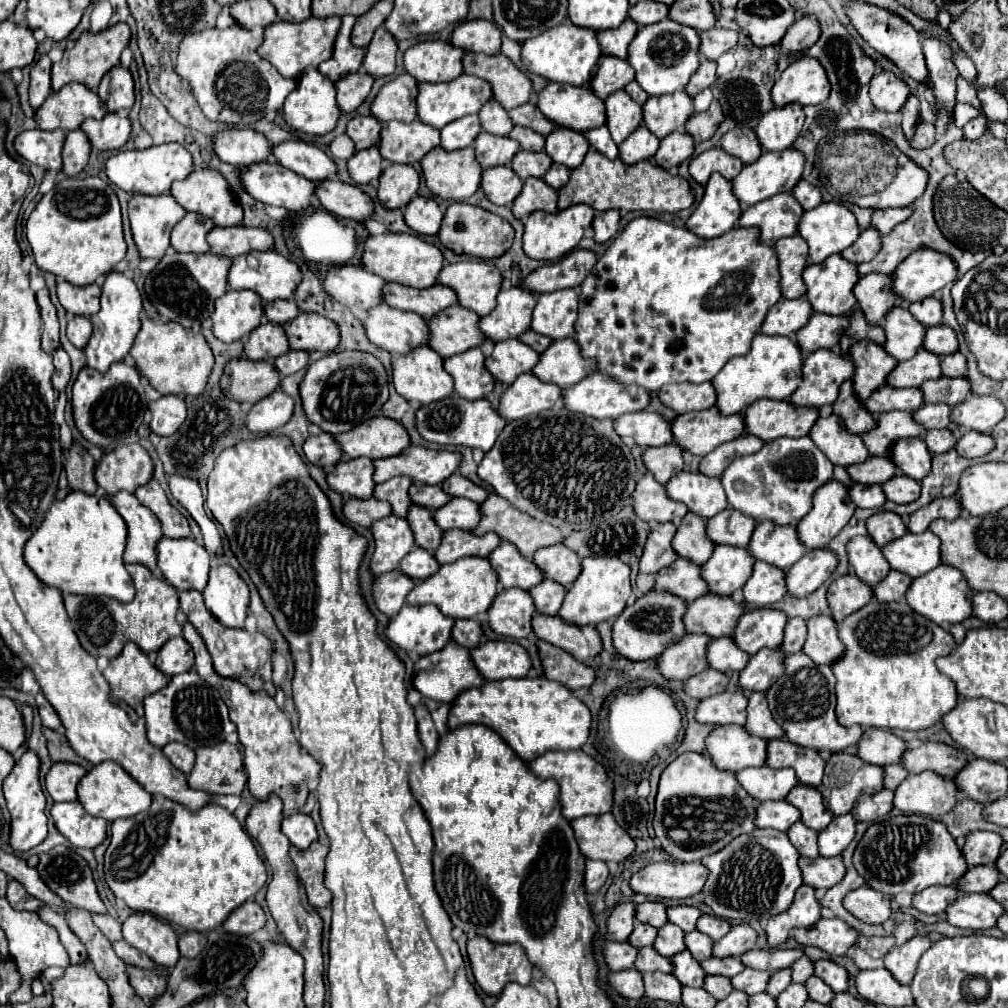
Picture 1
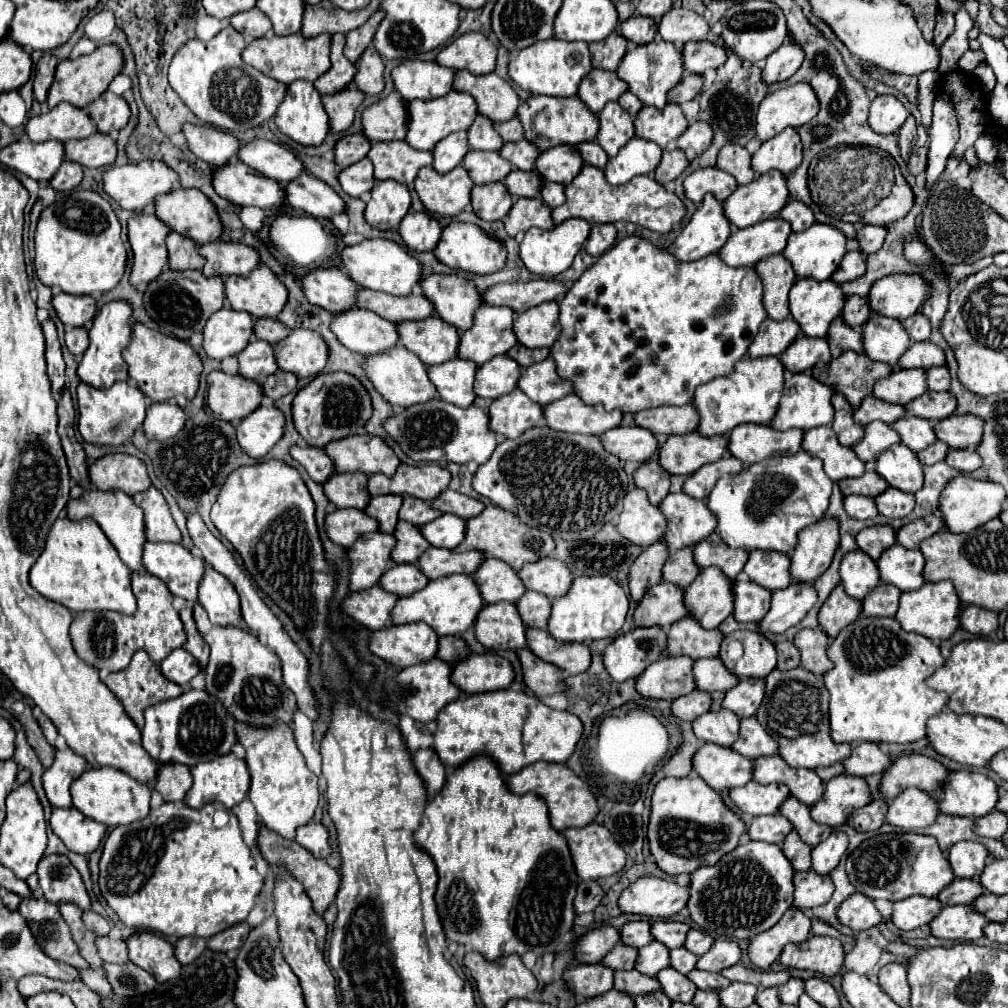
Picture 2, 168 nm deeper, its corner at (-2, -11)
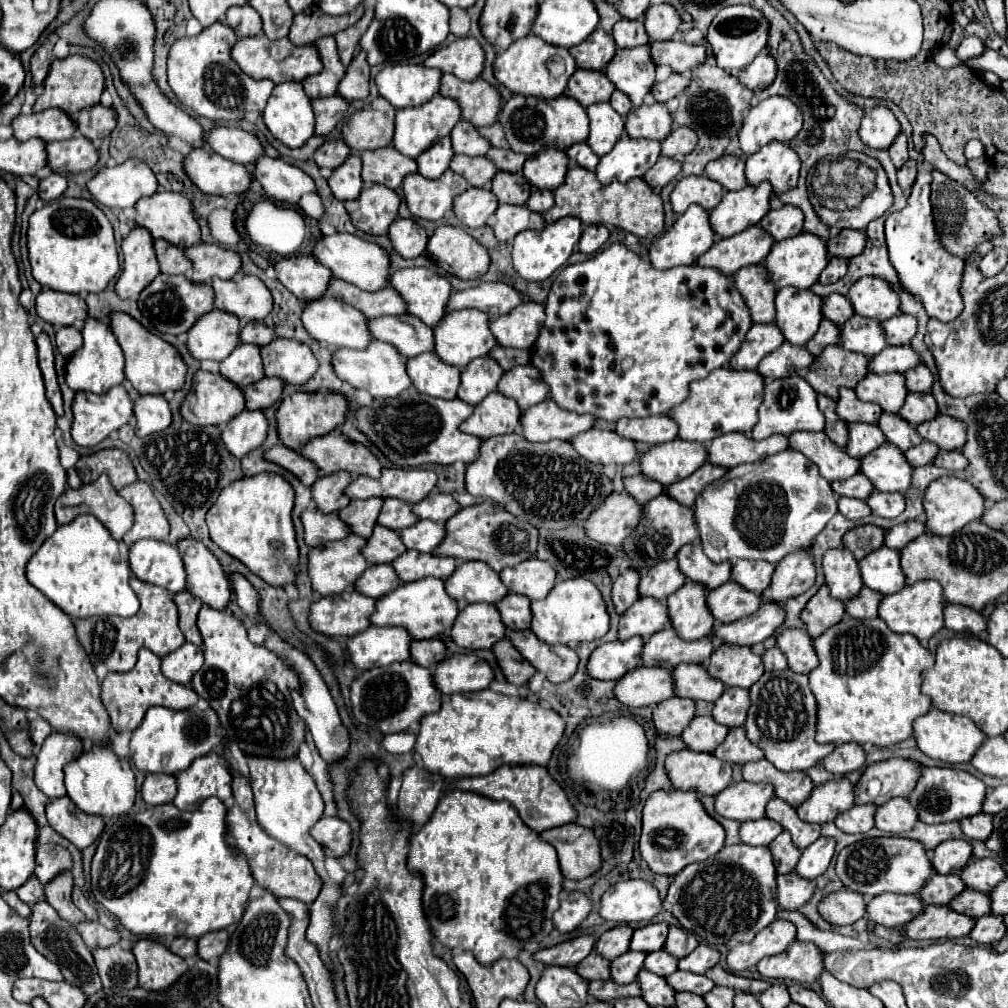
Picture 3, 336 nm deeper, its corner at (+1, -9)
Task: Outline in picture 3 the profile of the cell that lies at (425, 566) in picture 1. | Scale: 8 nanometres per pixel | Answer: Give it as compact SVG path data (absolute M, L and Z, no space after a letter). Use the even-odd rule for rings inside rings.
M375 564L375 566L369 566L365 570L365 574L361 574L361 578L357 578L357 592L359 594L365 594L369 598L381 598L385 594L389 594L391 590L395 590L399 586L399 578L397 574L393 572L393 566L389 564Z

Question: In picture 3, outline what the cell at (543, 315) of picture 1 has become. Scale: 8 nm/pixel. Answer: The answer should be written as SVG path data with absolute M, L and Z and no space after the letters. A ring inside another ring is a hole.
M523 302L515 306L509 314L497 316L493 322L489 318L489 328L497 338L497 344L507 348L529 350L537 340L537 334L545 322L545 308L535 302Z

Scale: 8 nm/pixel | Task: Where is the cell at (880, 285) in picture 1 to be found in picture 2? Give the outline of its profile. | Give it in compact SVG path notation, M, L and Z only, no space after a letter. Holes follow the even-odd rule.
M848 296L842 316L848 326L852 326L854 330L862 330L862 326L872 316L872 308L868 310L868 296Z

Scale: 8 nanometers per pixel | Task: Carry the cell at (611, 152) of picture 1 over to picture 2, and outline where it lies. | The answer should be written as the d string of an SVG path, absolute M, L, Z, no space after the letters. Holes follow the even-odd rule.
M594 140L592 142L584 142L578 146L584 162L596 166L596 168L604 168L608 164L608 154L600 148L600 144L596 144Z

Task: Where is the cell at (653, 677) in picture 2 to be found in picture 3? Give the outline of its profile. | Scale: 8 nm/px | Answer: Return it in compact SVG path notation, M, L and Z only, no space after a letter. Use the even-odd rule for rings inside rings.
M637 666L633 672L625 674L617 680L613 688L613 696L631 708L657 706L659 702L671 698L675 692L675 684L671 678L671 670L653 666Z

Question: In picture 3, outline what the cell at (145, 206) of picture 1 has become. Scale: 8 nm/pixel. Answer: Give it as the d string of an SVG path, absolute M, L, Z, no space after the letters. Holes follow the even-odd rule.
M133 228L121 244L123 250L123 274L115 284L115 292L123 300L137 298L139 292L149 286L159 274L159 264L153 250L153 238L145 228Z

